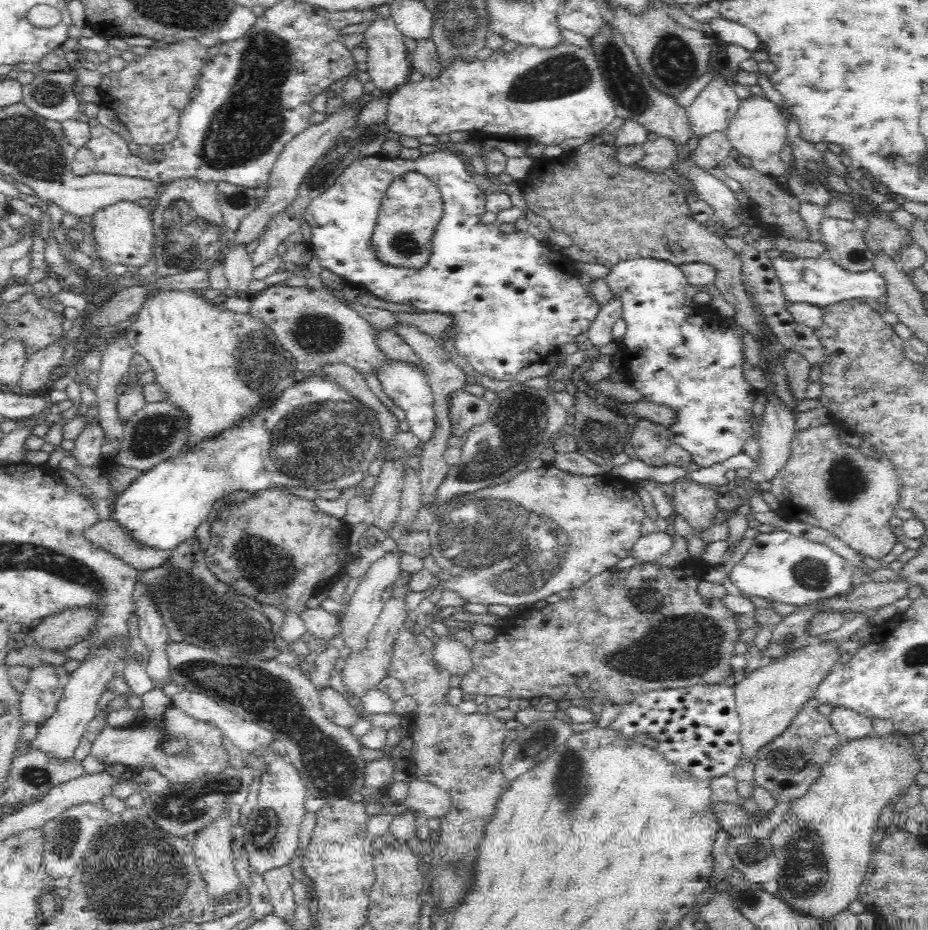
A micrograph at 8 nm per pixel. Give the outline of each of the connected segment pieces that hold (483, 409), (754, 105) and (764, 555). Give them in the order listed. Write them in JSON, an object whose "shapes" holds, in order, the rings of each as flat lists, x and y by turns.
{"shapes":[[[459,388,452,391,447,398,449,398,447,415,450,419,452,437,462,439,473,427,483,424,490,418,491,404,483,397,474,396]],[[750,96,739,102,738,110,724,132,733,152,751,158,752,166,757,168,758,174,769,175,771,178,782,176,785,165,778,152,786,142,787,130,779,107,763,96]],[[779,528,760,533,729,574,730,581,747,597,759,601,802,605,848,593,853,567,827,545,809,541]]]}

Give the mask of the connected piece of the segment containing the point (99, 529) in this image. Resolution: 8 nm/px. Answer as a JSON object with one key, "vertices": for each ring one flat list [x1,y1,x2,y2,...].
{"vertices":[[111,518,99,519,96,524,86,527,83,536,90,544,110,551,138,571,162,566,169,555,169,551,143,549,136,545]]}

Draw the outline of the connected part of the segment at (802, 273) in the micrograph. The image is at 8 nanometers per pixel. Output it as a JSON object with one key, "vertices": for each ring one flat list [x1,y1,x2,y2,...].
{"vertices":[[826,256,816,258,796,257,794,260,775,257,772,258,772,264,779,277,783,299,788,305,807,304,824,308,853,298,877,300,886,295,887,292,885,278,882,278,882,275,874,269,858,272,849,271]]}

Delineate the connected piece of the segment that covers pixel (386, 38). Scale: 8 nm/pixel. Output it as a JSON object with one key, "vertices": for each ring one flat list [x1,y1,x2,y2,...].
{"vertices":[[381,8,375,9,378,15,366,28,360,36,364,38,367,44,367,70,370,75,370,80,376,85,376,93,390,96,399,87,405,86,408,83,410,64,406,58,407,50,404,44,403,34,398,31,397,25,391,16,387,17,381,14]]}

